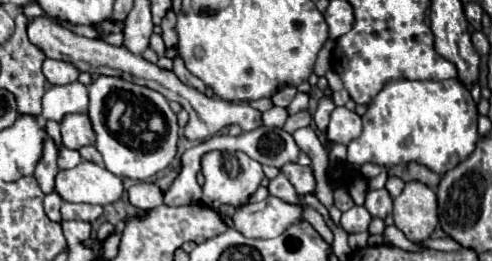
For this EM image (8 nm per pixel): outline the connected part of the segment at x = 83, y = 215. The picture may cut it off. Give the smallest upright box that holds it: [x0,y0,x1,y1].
[61,201,103,223]

